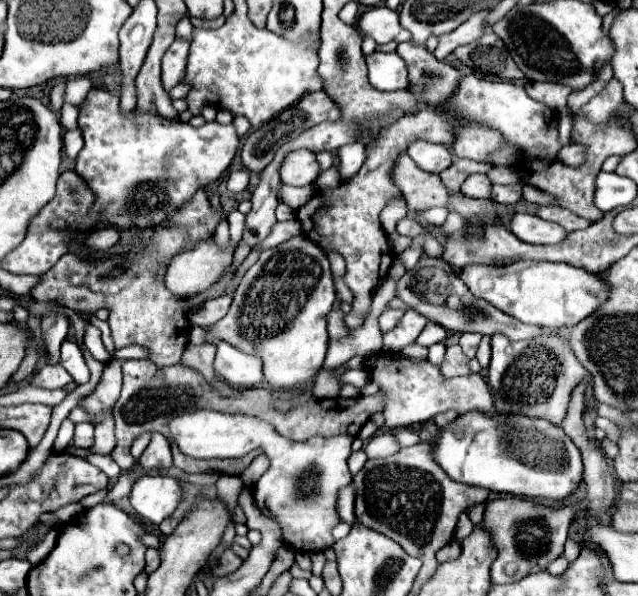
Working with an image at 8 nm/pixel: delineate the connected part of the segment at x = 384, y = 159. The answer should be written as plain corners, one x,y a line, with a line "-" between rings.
467,74
461,76
457,90
445,104
425,106
417,114
403,116
389,128
381,130
371,142
365,144
365,162
355,176
343,180
333,190
319,190
305,206
295,212
297,220
301,222
301,230
309,240
313,240
325,254
339,252
347,262
343,282
355,294
353,310
345,316
347,328
353,330
363,324
363,316
371,306
371,292
381,280
385,280
393,262
393,252
387,244
385,232
381,230
379,212
391,198
401,194
389,176
397,154
407,150
407,144
417,138
449,146
455,142
457,126
461,126
463,122
475,122
499,130
505,140
519,144
521,150
531,158
545,156
553,160
561,150
561,144
557,140
557,120
551,108
531,100
523,86
511,84
511,81
489,81

